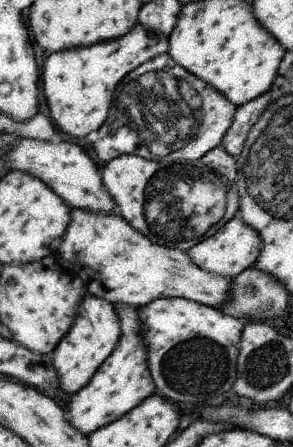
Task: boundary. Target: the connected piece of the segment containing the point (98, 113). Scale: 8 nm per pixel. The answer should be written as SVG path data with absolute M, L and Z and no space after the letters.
M137 22L129 34L115 40L107 40L87 48L71 48L47 56L41 70L41 84L47 106L51 110L51 120L55 122L57 130L75 138L87 138L89 134L95 134L109 118L109 108L113 106L111 92L117 90L115 84L125 78L127 72L133 72L147 60L153 60L155 56L167 52L169 38L149 32Z

